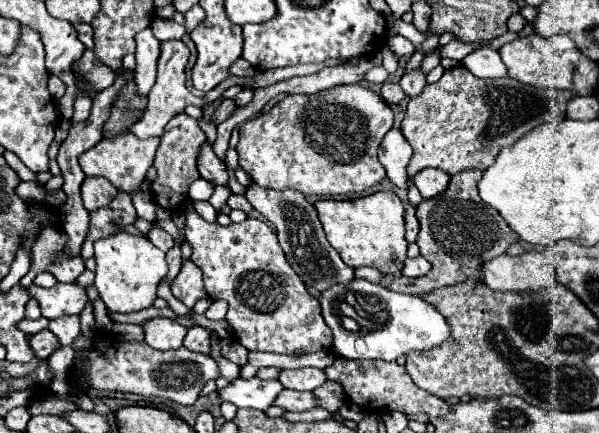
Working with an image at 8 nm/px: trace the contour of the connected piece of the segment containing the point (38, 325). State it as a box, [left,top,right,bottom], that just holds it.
[17,317,50,334]

